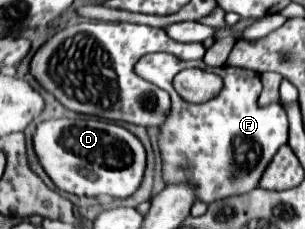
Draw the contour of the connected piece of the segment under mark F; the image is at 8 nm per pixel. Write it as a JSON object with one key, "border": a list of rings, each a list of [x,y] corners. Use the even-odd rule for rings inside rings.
{"border":[[[150,53],[136,63],[136,73],[146,81],[168,91],[172,97],[172,109],[158,133],[158,151],[162,159],[164,185],[176,185],[178,181],[188,181],[188,185],[196,185],[196,199],[206,205],[210,205],[212,201],[220,201],[224,197],[248,193],[258,187],[262,173],[272,161],[272,157],[276,155],[278,147],[288,141],[288,119],[286,119],[286,111],[278,103],[266,107],[258,105],[262,83],[256,71],[244,67],[208,67],[204,65],[204,61],[182,61],[170,53]],[[184,67],[198,67],[204,71],[212,71],[222,77],[224,87],[214,99],[206,103],[188,103],[172,87],[172,79]]]}

